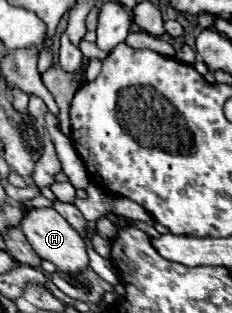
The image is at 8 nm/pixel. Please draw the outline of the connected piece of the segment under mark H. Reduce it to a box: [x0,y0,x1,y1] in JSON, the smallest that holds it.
[21,208,87,272]

